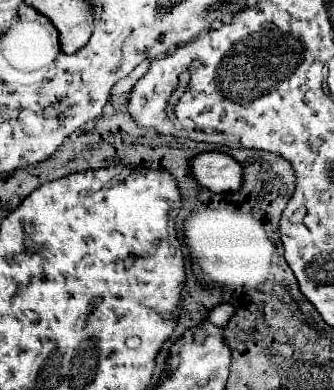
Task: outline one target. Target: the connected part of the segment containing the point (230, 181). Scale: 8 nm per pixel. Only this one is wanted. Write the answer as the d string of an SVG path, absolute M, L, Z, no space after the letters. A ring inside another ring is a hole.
M202 152L190 158L190 174L210 192L236 192L242 186L242 168L222 152Z

